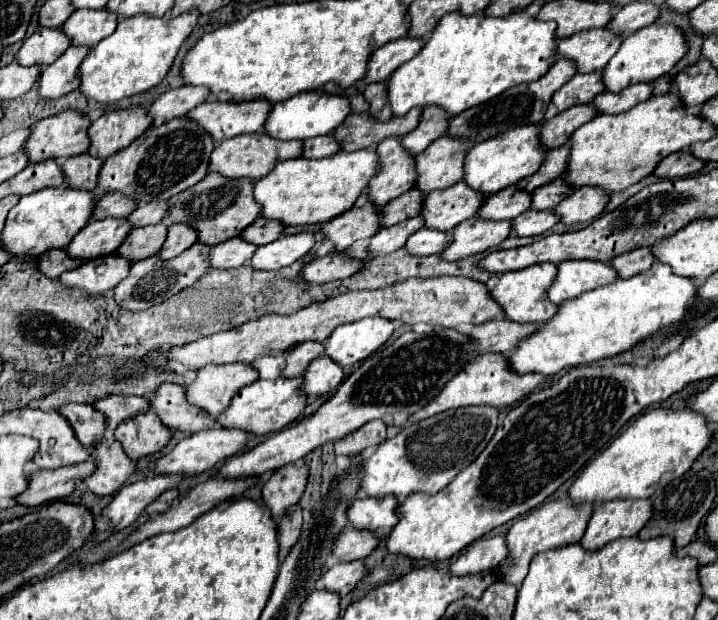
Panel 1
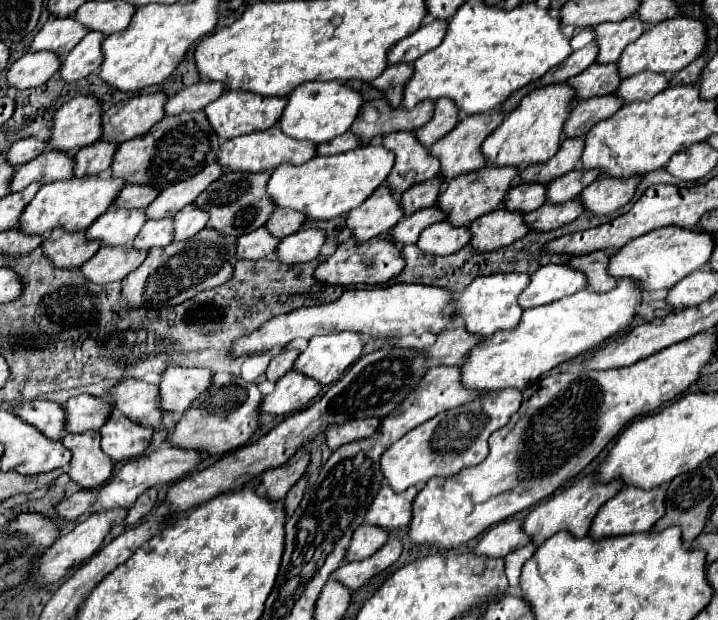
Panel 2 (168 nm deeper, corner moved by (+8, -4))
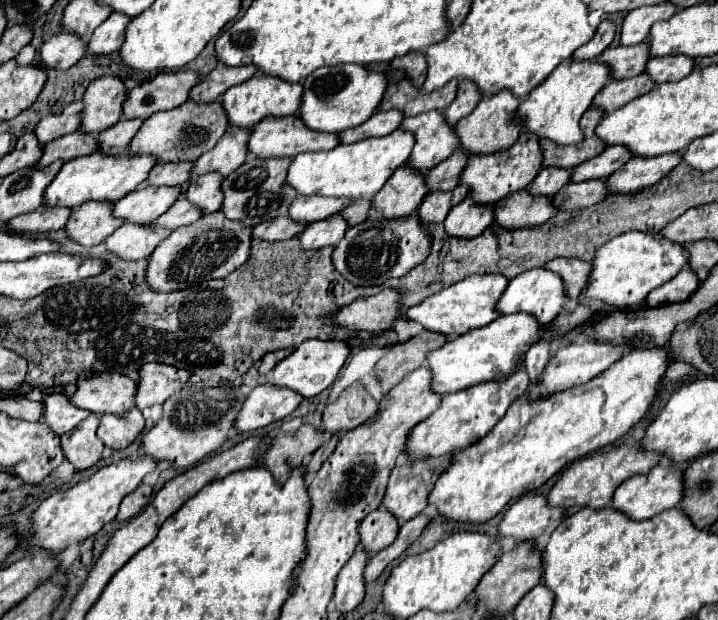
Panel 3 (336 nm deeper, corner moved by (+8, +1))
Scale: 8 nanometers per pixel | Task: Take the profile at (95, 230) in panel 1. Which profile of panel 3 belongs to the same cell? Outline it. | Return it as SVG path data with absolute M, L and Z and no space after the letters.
M141 185L139 189L131 191L127 197L119 199L113 205L113 213L123 217L129 223L137 225L151 225L159 215L163 215L181 195L185 189L181 185L173 187L155 187L155 185Z

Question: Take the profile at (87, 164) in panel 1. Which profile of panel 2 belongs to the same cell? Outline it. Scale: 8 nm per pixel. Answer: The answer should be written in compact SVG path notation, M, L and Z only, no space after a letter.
M99 140L91 146L81 148L79 152L73 154L73 164L75 164L75 178L85 178L85 176L99 176L101 172L107 172L113 160L117 144Z

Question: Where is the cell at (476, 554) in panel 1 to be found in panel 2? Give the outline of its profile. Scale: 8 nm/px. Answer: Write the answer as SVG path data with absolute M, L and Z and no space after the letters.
M507 520L491 526L479 544L473 548L473 554L477 556L489 556L489 558L505 558L509 552L525 546L529 542L527 534L521 530L519 520Z

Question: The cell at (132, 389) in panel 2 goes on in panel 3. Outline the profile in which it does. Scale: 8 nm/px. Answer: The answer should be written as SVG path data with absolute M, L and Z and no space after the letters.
M81 373L77 377L77 389L71 395L71 403L91 413L123 415L135 407L135 389L137 383L123 373Z

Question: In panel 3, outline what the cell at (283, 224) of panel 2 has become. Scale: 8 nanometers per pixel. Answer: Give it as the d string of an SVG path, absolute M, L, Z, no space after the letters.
M299 195L289 209L289 215L297 221L321 221L333 213L343 211L345 207L353 205L353 201L335 201L335 199L327 199L327 197L319 197L319 195L311 195L311 197L303 197Z

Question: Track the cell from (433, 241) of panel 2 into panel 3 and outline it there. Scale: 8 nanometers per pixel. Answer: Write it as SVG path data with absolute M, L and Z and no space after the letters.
M465 197L449 211L445 219L445 229L449 235L469 239L483 233L487 227L493 225L493 221L495 221L493 205L475 205L471 197Z

